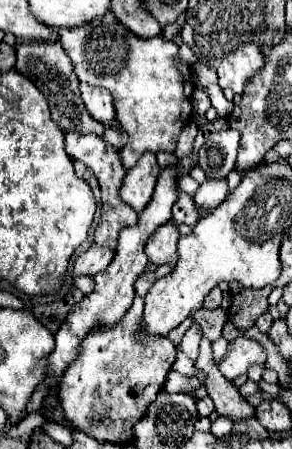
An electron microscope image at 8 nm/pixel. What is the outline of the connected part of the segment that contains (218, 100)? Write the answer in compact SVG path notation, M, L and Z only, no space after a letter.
M212 85L212 87L208 87L206 91L210 93L210 97L212 97L212 105L218 109L218 115L220 115L220 117L226 117L226 115L232 111L234 103L228 101L228 99L224 97L224 93L220 91L218 85Z

